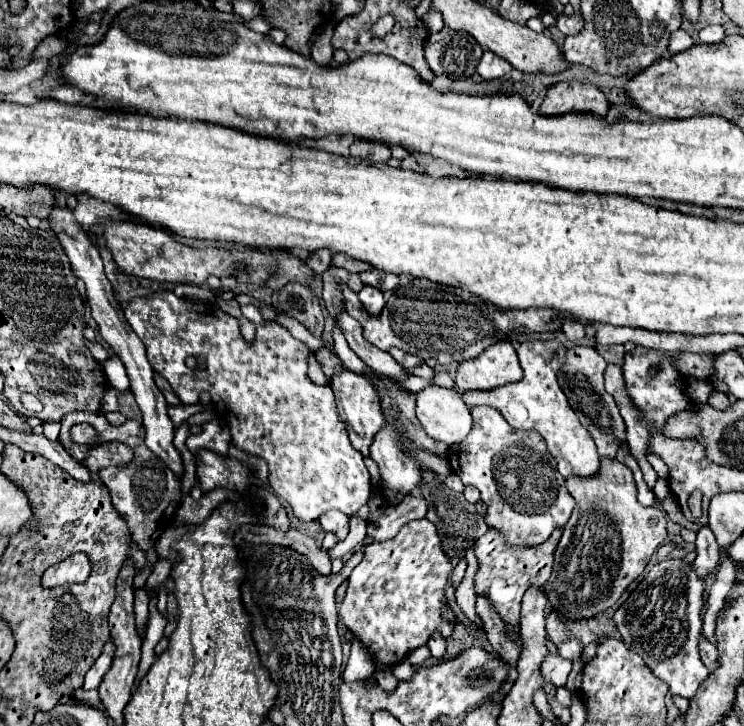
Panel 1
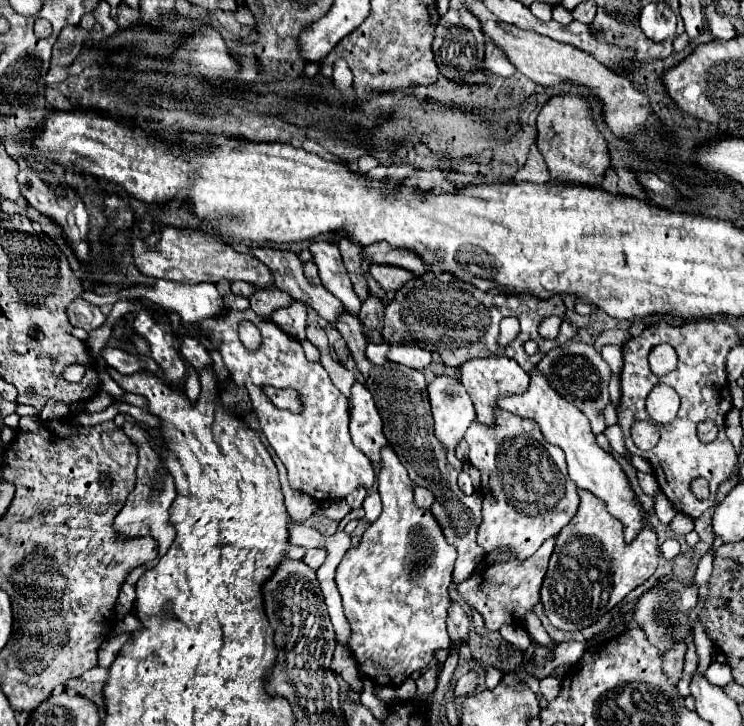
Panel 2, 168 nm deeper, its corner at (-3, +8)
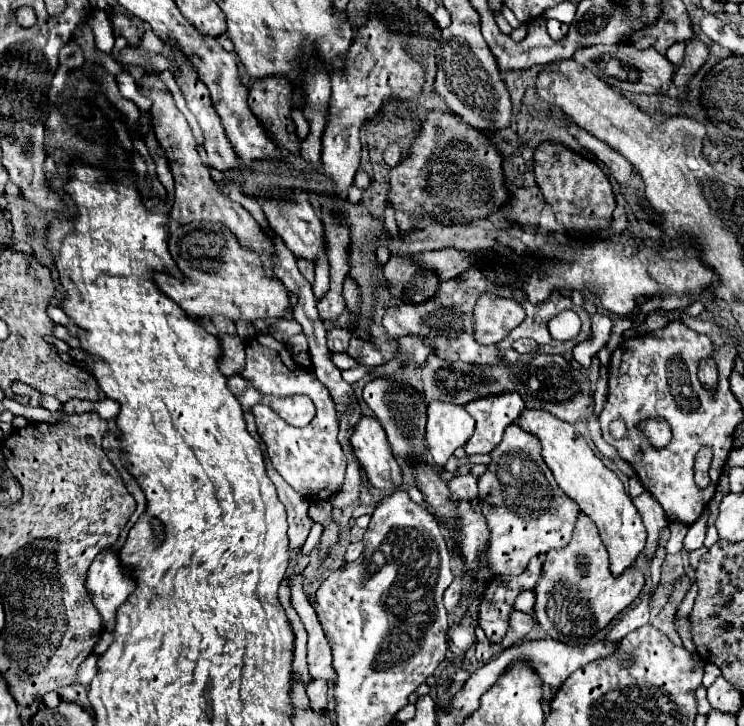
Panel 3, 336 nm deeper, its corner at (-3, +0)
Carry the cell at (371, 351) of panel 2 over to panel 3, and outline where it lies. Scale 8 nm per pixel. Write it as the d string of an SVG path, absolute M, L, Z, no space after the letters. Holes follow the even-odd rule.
M329 352L329 358L335 364L335 368L339 368L339 370L347 370L347 368L355 366L355 360L351 360L345 352Z

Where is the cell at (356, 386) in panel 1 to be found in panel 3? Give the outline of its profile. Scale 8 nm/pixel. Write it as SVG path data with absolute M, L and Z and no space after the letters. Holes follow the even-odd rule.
M363 416L359 420L351 436L351 444L373 488L397 490L401 486L401 466L391 452L391 446L385 438L385 430L375 418Z

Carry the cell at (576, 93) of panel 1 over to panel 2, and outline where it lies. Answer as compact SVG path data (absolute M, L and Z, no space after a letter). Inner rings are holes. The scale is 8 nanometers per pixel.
M579 94L553 96L537 116L537 146L551 172L551 182L579 182L599 186L609 166L609 150L593 118L593 108Z

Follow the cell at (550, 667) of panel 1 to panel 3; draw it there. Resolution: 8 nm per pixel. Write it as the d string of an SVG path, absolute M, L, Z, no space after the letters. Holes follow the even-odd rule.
M531 558L529 566L523 574L513 576L507 580L507 576L495 576L489 582L489 588L485 592L485 600L479 608L479 626L487 634L491 642L501 642L507 628L509 628L509 614L513 610L515 598L523 590L533 590L535 582L541 574L541 560Z

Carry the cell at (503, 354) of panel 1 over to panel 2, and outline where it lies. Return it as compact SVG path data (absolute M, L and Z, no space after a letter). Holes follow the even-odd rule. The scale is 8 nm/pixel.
M487 356L487 358L473 358L467 360L461 366L461 382L471 396L475 410L477 410L477 420L483 424L493 424L493 408L497 406L495 400L499 396L507 394L521 394L529 386L529 374L513 360L507 356Z

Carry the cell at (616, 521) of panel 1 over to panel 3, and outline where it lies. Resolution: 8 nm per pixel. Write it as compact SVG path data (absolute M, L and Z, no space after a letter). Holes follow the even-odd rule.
M579 514L571 542L559 550L547 552L545 556L543 574L533 588L533 616L553 640L567 646L583 646L587 638L603 630L641 594L643 584L645 576L637 568L625 570L619 578L609 572L607 550L603 550L595 524L585 514Z

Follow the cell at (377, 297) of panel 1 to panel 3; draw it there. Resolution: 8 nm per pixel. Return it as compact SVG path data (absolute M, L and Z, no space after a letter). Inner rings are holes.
M351 338L349 342L349 348L347 348L347 354L357 362L357 364L363 364L367 368L375 368L375 366L381 366L383 362L383 356L379 352L379 348L371 342L371 340L365 340L365 338Z

